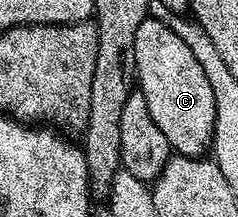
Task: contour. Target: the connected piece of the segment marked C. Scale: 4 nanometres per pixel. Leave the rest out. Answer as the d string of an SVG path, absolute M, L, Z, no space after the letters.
M148 18L144 22L140 22L140 27L136 29L136 46L134 47L134 71L136 73L136 84L140 91L144 94L144 102L148 102L148 110L152 113L152 122L156 122L156 126L160 126L164 138L168 138L171 149L175 153L182 156L206 156L211 151L214 143L214 127L216 126L216 98L212 98L212 86L208 83L208 78L204 74L204 66L200 66L200 62L196 62L196 54L192 54L192 46L188 46L188 42L184 42L184 38L180 38L180 34L176 34L170 29L169 23L165 19L154 20Z

